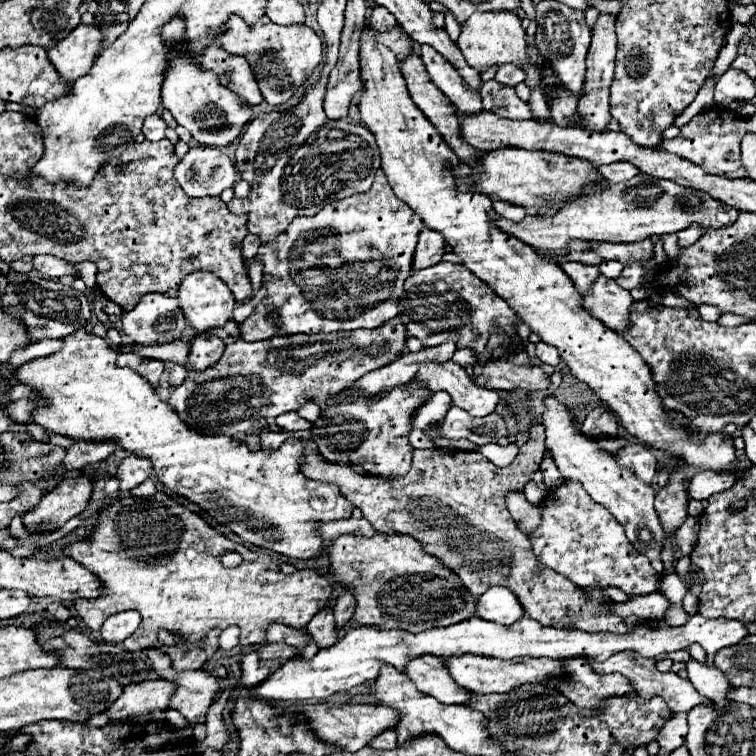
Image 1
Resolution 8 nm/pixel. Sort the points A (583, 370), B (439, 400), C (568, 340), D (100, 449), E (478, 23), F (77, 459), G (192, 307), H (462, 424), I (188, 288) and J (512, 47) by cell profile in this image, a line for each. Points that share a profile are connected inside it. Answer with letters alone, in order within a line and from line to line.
A C
B
D F
E J
G I
H

